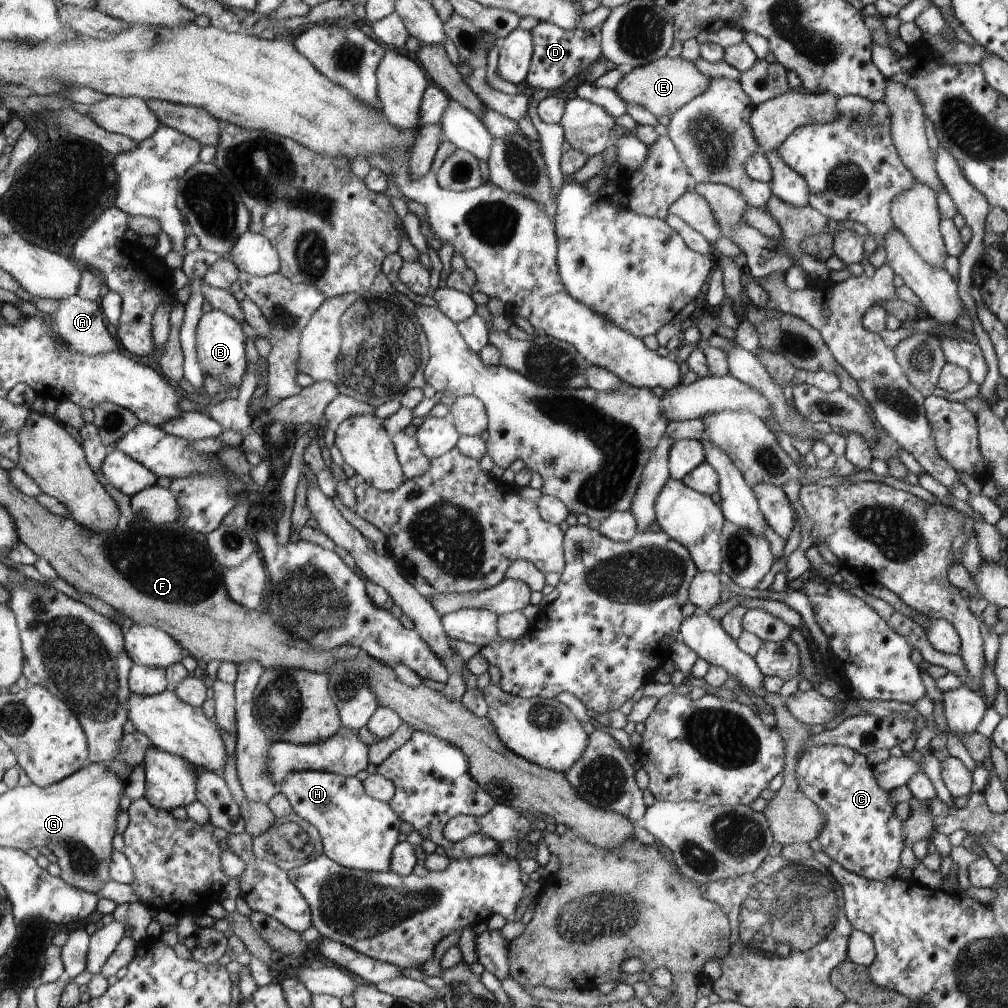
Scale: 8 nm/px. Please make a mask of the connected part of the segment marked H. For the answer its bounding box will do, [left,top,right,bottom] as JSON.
[280,771,401,870]

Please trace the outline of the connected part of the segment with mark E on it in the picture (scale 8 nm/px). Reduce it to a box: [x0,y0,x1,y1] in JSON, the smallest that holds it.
[614,57,711,116]

